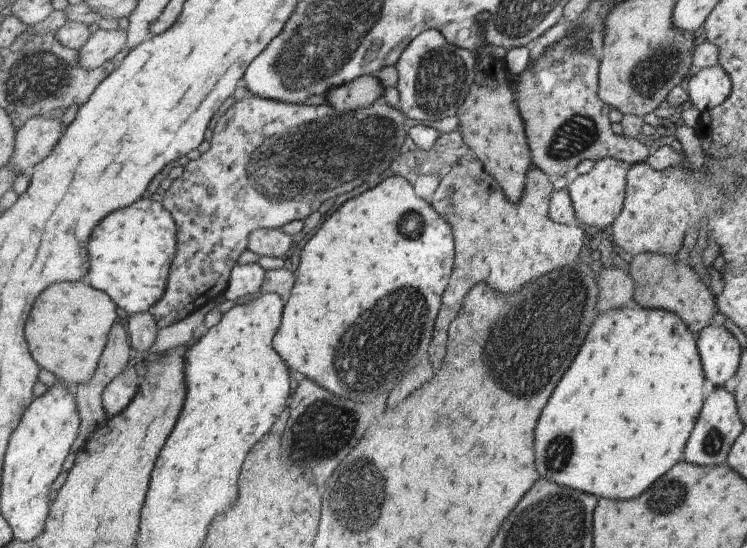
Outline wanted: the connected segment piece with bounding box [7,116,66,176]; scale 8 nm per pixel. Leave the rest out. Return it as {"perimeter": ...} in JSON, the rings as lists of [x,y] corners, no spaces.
{"perimeter":[[[36,116],[18,129],[15,154],[7,166],[17,172],[17,176],[28,174],[42,163],[61,140],[65,126],[59,119]]]}

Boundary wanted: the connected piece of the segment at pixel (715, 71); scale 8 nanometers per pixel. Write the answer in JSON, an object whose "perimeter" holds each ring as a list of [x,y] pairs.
{"perimeter":[[[718,64],[698,70],[687,80],[688,100],[700,113],[721,104],[731,89],[729,74]]]}

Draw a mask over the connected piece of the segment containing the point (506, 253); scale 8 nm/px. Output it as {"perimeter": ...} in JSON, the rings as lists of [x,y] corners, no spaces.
{"perimeter":[[[475,156],[461,158],[441,184],[447,186],[447,196],[439,198],[437,192],[437,200],[432,204],[437,212],[450,222],[453,230],[455,268],[451,274],[450,286],[443,295],[443,306],[437,320],[437,338],[431,342],[431,354],[435,358],[433,364],[437,368],[445,364],[447,330],[454,317],[459,314],[465,294],[477,282],[481,282],[483,276],[487,278],[487,270],[491,270],[493,282],[501,284],[503,292],[509,292],[555,268],[578,261],[579,252],[585,244],[585,230],[581,226],[577,228],[565,226],[563,223],[555,224],[549,218],[553,184],[549,175],[534,163],[527,174],[526,192],[517,204],[507,198],[503,187]]]}

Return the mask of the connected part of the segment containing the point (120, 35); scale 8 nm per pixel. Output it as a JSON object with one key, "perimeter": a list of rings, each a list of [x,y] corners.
{"perimeter":[[[97,29],[89,37],[87,44],[80,50],[81,66],[85,70],[103,67],[111,58],[115,58],[129,42],[128,30]]]}

